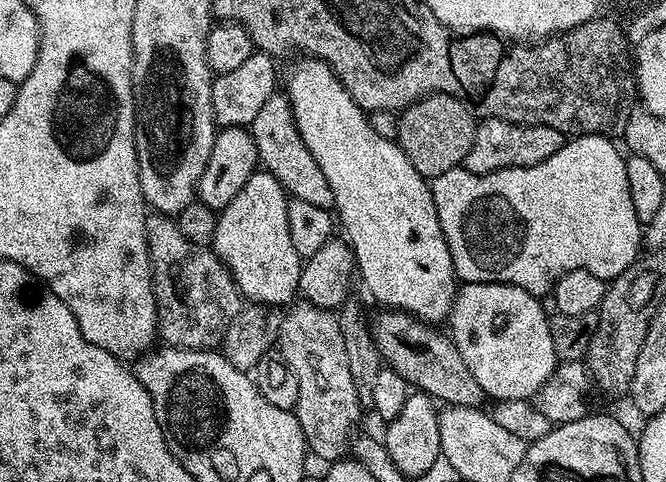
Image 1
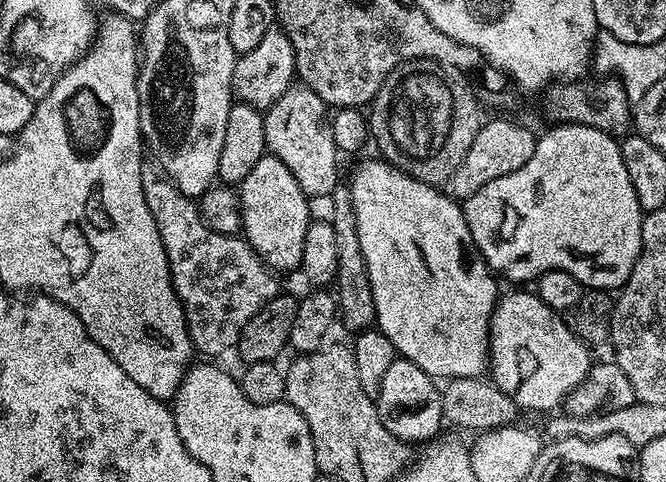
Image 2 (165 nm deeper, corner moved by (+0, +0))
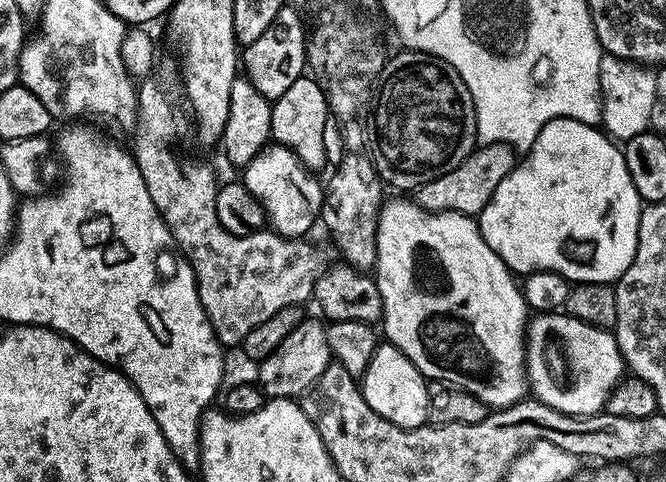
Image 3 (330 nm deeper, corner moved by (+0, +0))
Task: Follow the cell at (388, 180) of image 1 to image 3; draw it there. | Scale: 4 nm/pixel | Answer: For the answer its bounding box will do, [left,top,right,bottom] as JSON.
[374,199,530,410]

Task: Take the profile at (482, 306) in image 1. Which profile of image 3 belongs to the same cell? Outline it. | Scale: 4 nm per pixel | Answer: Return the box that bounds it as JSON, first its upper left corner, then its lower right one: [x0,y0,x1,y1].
[530,312,625,416]

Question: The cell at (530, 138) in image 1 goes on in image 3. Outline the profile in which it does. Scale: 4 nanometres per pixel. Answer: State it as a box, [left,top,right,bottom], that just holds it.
[415,144,517,217]

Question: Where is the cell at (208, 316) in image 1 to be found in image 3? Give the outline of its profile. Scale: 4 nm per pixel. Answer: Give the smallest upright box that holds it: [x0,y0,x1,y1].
[136,79,326,345]

